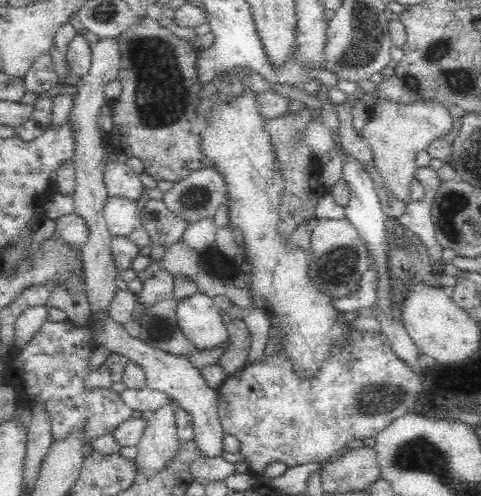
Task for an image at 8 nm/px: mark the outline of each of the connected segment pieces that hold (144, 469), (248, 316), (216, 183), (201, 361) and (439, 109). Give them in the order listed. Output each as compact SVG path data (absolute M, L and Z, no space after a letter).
M170 399L168 404L148 414L148 426L138 441L138 454L133 460L140 476L152 476L162 470L178 450L181 440L176 426L177 408L177 403Z
M260 308L247 310L242 321L246 324L251 337L250 352L248 352L246 362L242 365L242 369L245 369L252 364L261 363L263 350L268 343L270 324L269 320L267 320L266 312Z
M213 167L200 168L184 177L179 182L172 183L172 188L164 194L162 200L166 208L176 213L180 219L188 221L188 224L198 222L203 218L213 220L216 211L227 200L226 184L218 171Z
M172 296L141 311L141 318L137 320L142 331L139 339L164 352L186 357L197 369L210 364L218 364L229 345L230 336L224 344L216 348L197 349L195 344L185 338L179 330L176 311L174 311L176 302L177 299Z
M375 98L376 104L370 108L368 123L361 137L372 149L372 160L384 180L389 192L404 206L411 204L410 184L417 169L414 159L416 153L425 150L434 138L445 136L453 126L448 110L440 102L422 100L408 104Z

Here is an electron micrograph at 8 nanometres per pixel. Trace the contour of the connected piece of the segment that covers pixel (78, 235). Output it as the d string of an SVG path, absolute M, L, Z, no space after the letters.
M75 212L63 215L54 220L55 229L52 233L54 241L60 241L62 245L76 249L81 254L81 248L88 238L88 227L82 217Z

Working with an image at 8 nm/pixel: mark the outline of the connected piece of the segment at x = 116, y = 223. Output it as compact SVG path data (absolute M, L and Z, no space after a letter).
M110 196L103 208L103 215L110 234L128 236L136 227L140 227L136 202L120 196Z

